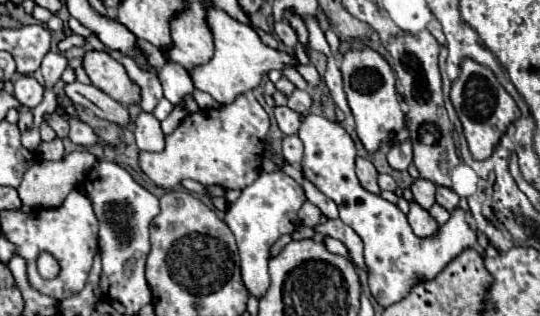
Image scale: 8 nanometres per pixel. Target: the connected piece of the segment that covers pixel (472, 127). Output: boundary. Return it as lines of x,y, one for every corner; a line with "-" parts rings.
470,59
462,61
460,75
452,83
450,99
452,99
452,105
454,105
460,121
462,121
464,137
468,141
470,153
478,161
490,157
492,149
498,145
498,141
504,135
504,131
508,129
508,125
520,117
518,105
506,93
506,89
498,83
494,73
490,69
486,69
484,65
478,65
476,61
470,61

